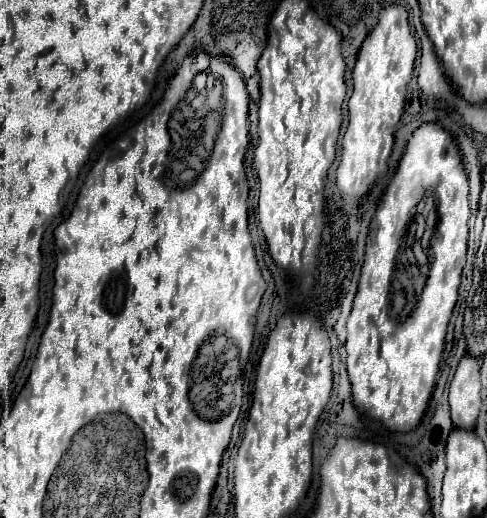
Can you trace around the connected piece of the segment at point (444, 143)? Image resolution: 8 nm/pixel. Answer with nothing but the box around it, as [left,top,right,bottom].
[347,124,469,432]

